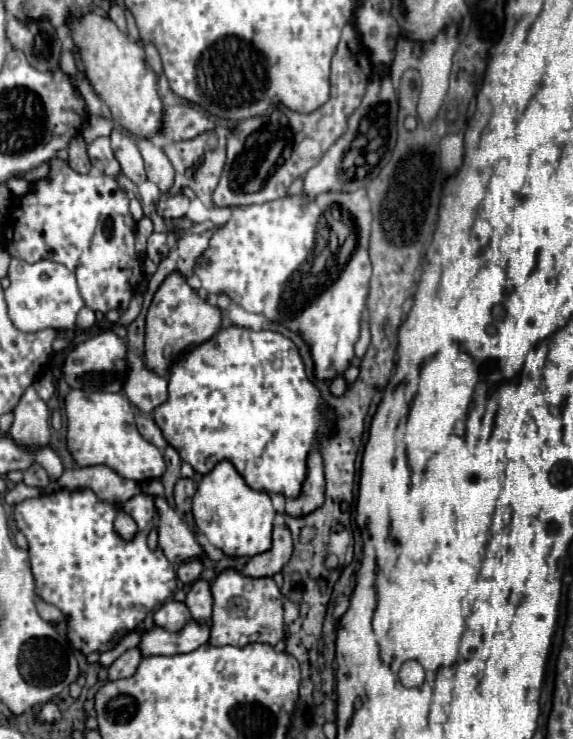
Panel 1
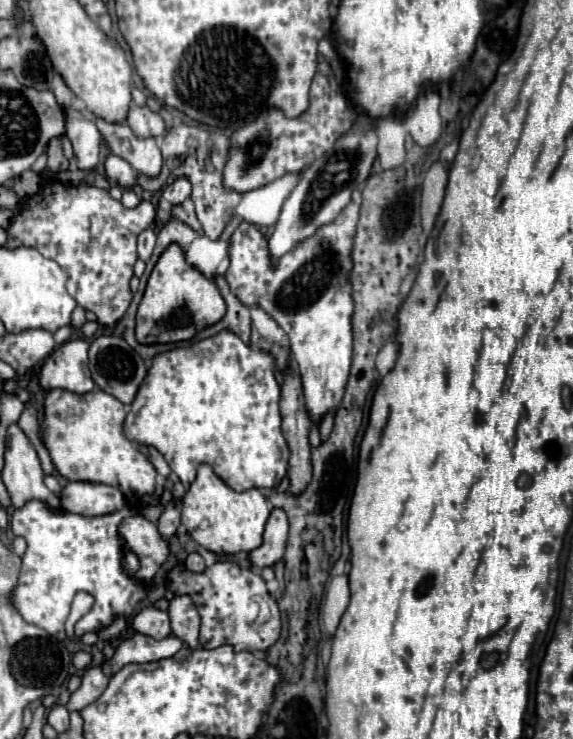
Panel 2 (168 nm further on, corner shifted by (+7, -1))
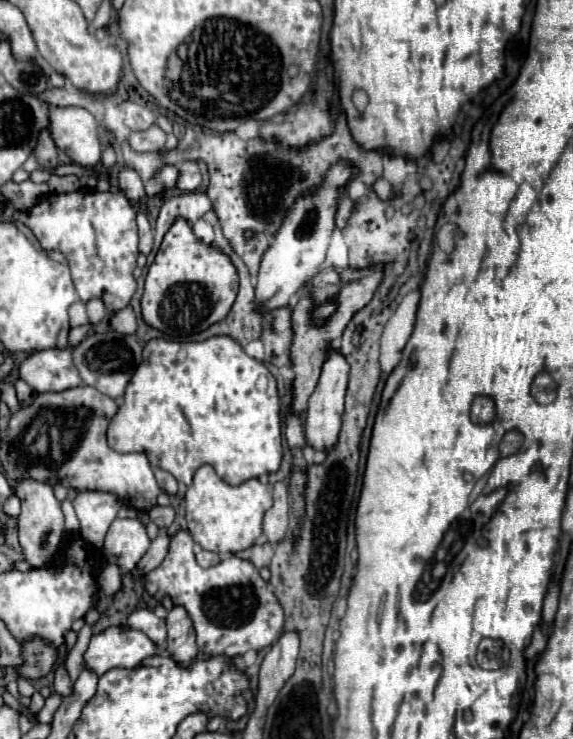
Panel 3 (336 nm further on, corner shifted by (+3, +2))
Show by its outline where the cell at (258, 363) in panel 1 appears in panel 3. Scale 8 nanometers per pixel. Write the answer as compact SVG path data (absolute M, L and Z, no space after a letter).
M227 335L193 343L153 339L145 345L143 355L145 359L129 381L123 405L109 425L109 445L115 451L141 451L149 455L153 465L163 467L185 485L191 485L193 473L205 463L213 465L229 485L241 485L249 479L259 479L263 473L279 471L283 461L281 401L277 381L261 361L249 357Z

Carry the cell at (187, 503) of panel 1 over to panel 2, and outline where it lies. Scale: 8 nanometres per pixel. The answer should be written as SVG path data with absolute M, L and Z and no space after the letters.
M171 500L171 504L165 508L165 512L161 514L159 522L157 522L157 530L161 534L161 538L169 540L177 526L179 526L179 520L181 520L181 502L179 500Z

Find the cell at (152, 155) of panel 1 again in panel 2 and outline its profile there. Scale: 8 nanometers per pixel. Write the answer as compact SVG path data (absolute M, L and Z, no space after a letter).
M103 118L95 120L113 154L125 158L137 172L157 176L161 170L161 150L155 138L137 138L125 122L111 124Z

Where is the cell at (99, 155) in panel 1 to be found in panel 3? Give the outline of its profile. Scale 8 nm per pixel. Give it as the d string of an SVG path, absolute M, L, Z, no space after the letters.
M51 107L51 135L59 149L63 149L73 163L93 167L101 161L99 123L81 107Z

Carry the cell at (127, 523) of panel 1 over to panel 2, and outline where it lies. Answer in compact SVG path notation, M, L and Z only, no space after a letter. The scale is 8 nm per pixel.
M69 482L61 494L61 506L65 506L65 510L73 510L73 514L105 516L113 510L121 510L121 506L125 506L125 498L113 486Z

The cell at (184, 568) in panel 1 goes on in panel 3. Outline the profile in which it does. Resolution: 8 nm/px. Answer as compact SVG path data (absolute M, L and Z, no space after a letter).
M197 549L195 557L197 557L197 563L199 563L201 567L211 567L211 565L215 565L215 563L221 559L217 553L205 551L205 549Z

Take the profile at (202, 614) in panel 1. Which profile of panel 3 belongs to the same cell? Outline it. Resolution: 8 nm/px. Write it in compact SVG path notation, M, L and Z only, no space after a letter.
M175 605L167 615L167 651L179 663L191 663L199 655L193 621L185 607Z

